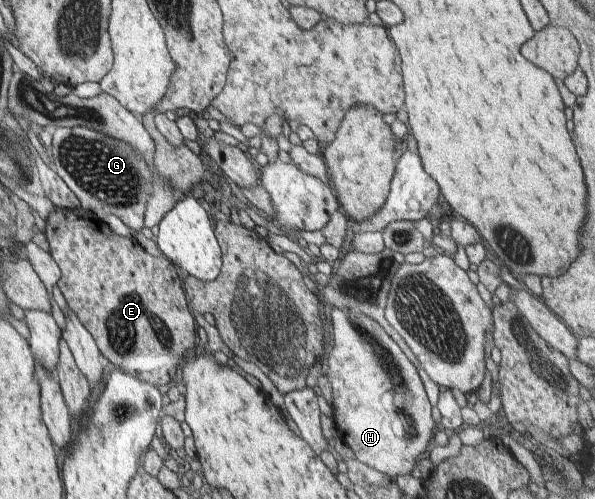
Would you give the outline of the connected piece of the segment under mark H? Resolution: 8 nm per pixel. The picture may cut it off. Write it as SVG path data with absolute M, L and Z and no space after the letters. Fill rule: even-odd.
M330 306L331 325L333 325L333 331L331 332L333 339L333 347L329 353L329 371L327 372L327 378L331 383L332 389L332 407L333 407L333 421L335 421L335 427L337 427L337 436L342 439L345 445L353 451L355 458L361 461L365 466L378 470L380 473L395 479L401 475L411 474L415 467L417 467L417 457L423 454L427 449L427 444L433 437L435 430L438 428L432 418L432 406L430 405L429 399L425 392L425 387L419 376L419 371L415 368L415 365L407 359L407 355L401 351L401 347L389 337L385 329L358 310L351 310L348 308L339 309L339 307Z

